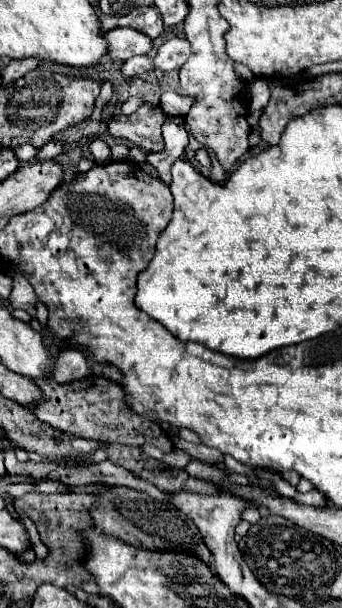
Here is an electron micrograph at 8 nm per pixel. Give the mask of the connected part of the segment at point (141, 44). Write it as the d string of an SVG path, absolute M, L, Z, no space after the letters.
M113 29L105 33L109 41L109 57L113 61L127 61L135 55L147 55L153 49L153 39L133 29Z

